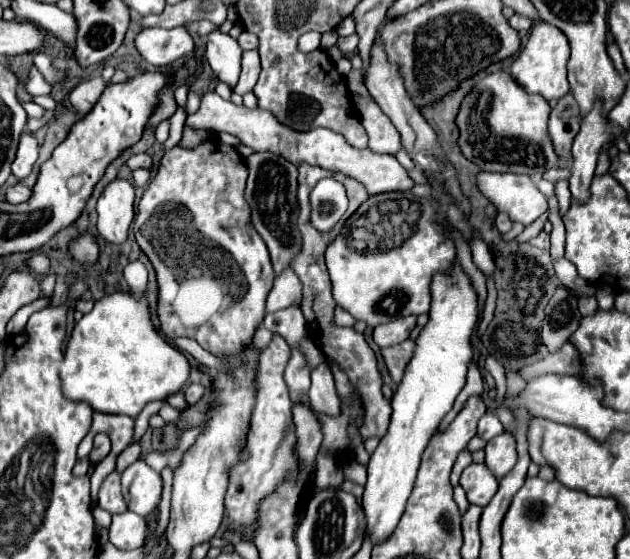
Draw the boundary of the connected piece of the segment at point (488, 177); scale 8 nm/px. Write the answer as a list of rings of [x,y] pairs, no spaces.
[[[479,171],[475,179],[481,195],[489,199],[497,211],[505,211],[513,223],[529,227],[547,211],[547,199],[529,175]]]

